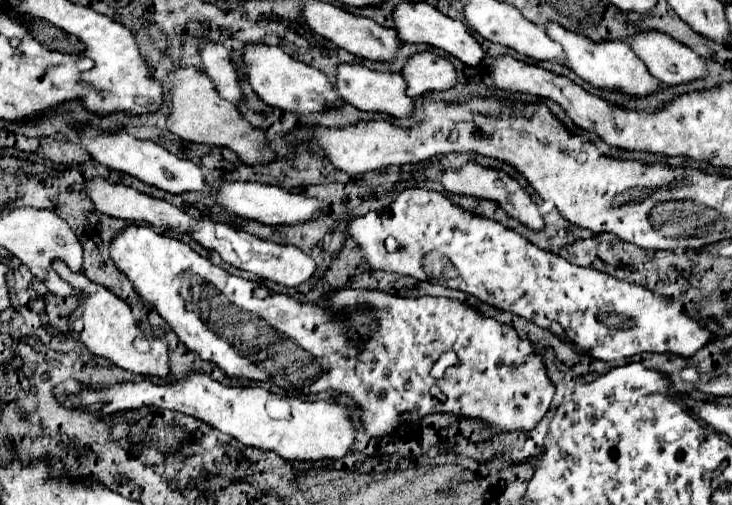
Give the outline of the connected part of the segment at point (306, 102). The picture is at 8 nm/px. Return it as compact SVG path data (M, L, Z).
M250 44L244 50L242 62L244 62L244 74L250 80L252 90L268 106L276 106L286 112L306 116L306 114L314 114L314 112L326 112L328 108L342 108L342 104L346 104L344 98L340 96L336 84L332 84L326 78L326 74L322 74L320 70L316 70L312 66L306 66L304 62L296 62L278 46Z

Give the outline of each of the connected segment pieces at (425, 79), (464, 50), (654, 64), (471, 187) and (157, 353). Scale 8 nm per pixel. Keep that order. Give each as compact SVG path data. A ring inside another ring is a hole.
M422 52L412 56L406 62L402 76L408 82L410 98L420 98L428 92L452 90L460 84L454 64L432 52Z
M418 2L418 4L398 4L394 10L394 24L396 24L396 32L400 36L402 42L412 42L412 44L428 44L434 48L440 48L448 54L452 54L454 58L458 58L460 62L464 62L466 66L480 66L486 50L480 46L480 42L472 36L472 32L468 30L468 26L460 20L452 20L446 14L442 14L440 10L436 10L434 6L426 4L426 2Z
M640 32L638 36L632 36L626 42L646 62L650 74L654 74L660 82L666 82L670 86L678 86L678 84L686 84L686 82L692 82L692 80L700 80L700 78L704 78L708 74L706 60L702 56L698 56L688 46L676 42L672 36L666 36L662 32Z
M466 164L464 168L460 170L446 170L440 178L442 186L446 188L446 192L450 194L462 194L462 196L476 196L476 198L482 198L482 200L492 200L496 202L508 216L520 220L524 226L528 226L530 230L534 232L540 232L544 230L544 218L542 214L538 212L538 206L536 202L532 202L530 194L518 184L518 180L510 178L508 174L500 172L500 170L490 170L490 168L484 168L484 166L478 166L478 164Z
M56 262L56 272L66 280L70 286L80 288L82 296L78 296L80 306L76 312L70 316L70 326L72 326L72 336L80 340L92 354L108 358L116 366L130 370L134 374L142 376L158 376L166 378L170 376L170 358L168 358L168 344L160 338L154 340L154 336L148 336L140 330L132 308L112 294L110 290L102 288L100 284L90 282L84 274L74 274L70 272L62 262Z

